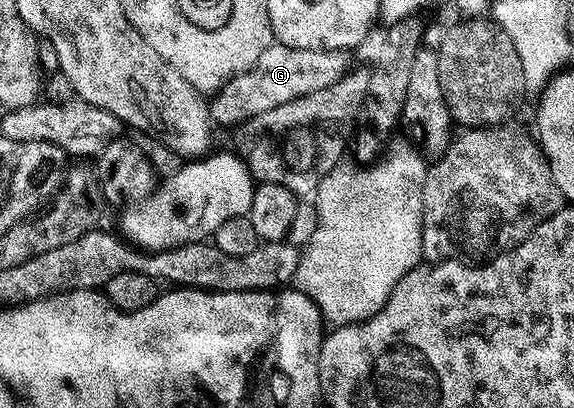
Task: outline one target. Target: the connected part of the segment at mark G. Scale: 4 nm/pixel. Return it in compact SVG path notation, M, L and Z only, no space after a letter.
M272 43L245 73L235 75L227 80L225 86L219 87L211 96L208 103L210 117L217 126L232 125L232 127L236 127L241 125L243 121L252 118L252 116L256 116L265 110L274 109L277 105L282 105L286 101L326 89L347 74L350 67L347 58L349 56L343 51L291 49L279 43Z

